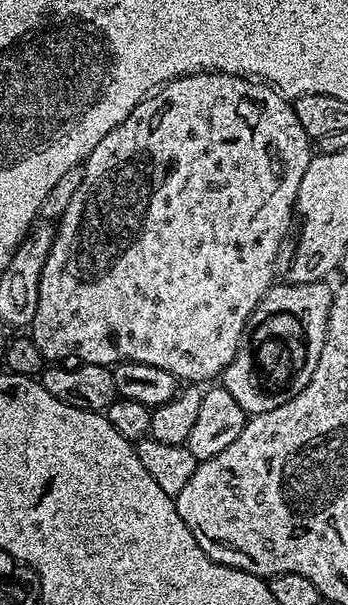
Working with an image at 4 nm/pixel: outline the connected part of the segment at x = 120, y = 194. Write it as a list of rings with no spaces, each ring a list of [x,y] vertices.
[[[201,71],[199,73],[187,73],[185,77],[167,81],[164,85],[159,86],[155,92],[132,108],[130,115],[126,115],[126,119],[122,123],[118,123],[118,127],[114,127],[114,131],[110,131],[110,135],[106,135],[106,139],[102,139],[102,143],[98,143],[98,147],[94,147],[94,151],[82,165],[84,170],[82,185],[78,187],[78,191],[74,192],[70,205],[66,207],[63,217],[58,221],[56,239],[50,249],[50,255],[46,259],[46,267],[42,267],[42,283],[38,287],[38,311],[34,315],[30,326],[32,342],[44,352],[45,358],[48,359],[52,359],[52,357],[76,357],[72,359],[85,365],[106,365],[109,367],[115,367],[126,361],[137,361],[138,363],[146,363],[150,367],[162,367],[162,371],[170,371],[170,375],[174,375],[184,383],[200,383],[196,381],[208,381],[211,377],[219,378],[223,374],[224,368],[234,359],[234,355],[238,351],[250,315],[256,310],[258,303],[267,295],[274,284],[272,268],[276,265],[276,256],[280,253],[280,244],[283,243],[284,236],[287,235],[288,228],[292,225],[292,213],[294,217],[302,175],[306,171],[306,167],[312,162],[313,156],[313,142],[306,135],[306,131],[302,131],[302,123],[298,123],[298,115],[294,111],[292,101],[267,83],[241,77],[238,73]]]

